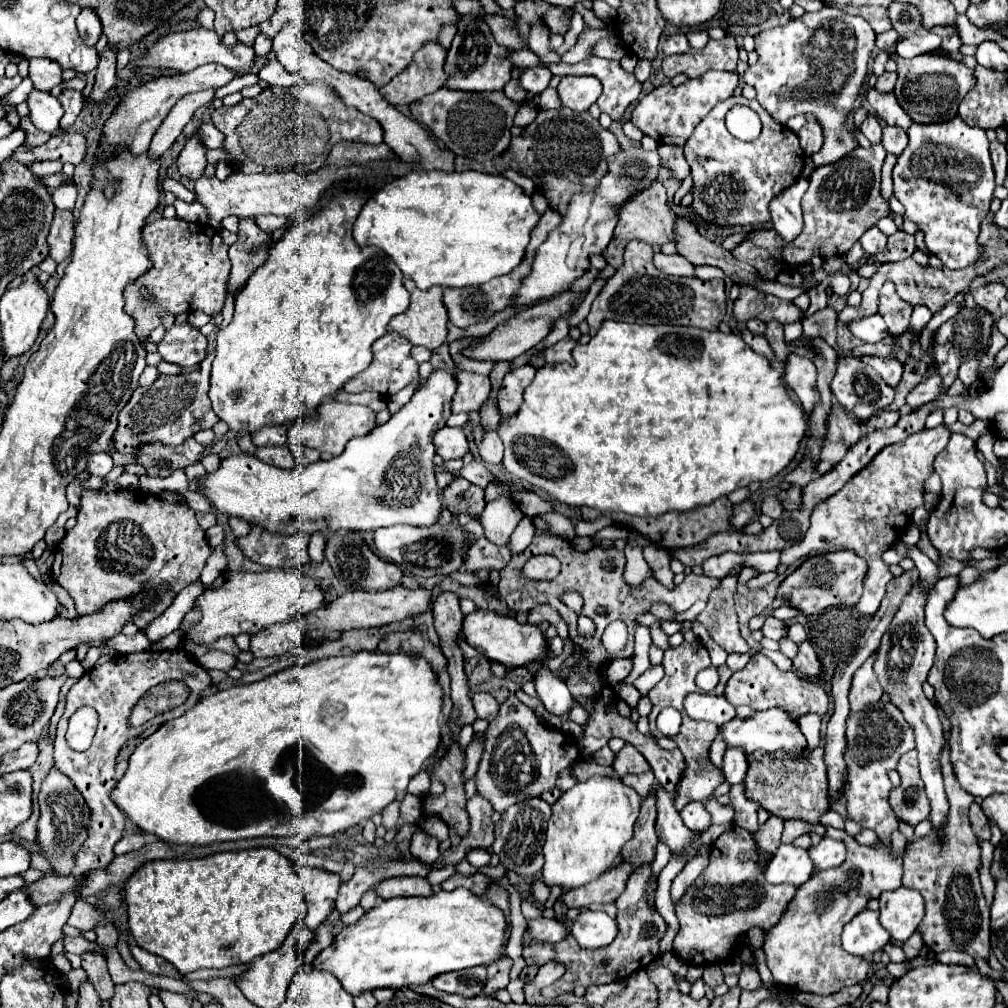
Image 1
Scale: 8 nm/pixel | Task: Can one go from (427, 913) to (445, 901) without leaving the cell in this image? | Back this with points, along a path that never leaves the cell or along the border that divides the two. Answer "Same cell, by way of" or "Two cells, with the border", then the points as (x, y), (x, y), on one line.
Same cell, by way of (435, 904)

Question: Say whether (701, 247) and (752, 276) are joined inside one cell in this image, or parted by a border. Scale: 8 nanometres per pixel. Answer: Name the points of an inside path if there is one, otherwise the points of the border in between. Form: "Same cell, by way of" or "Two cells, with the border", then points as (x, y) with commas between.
Same cell, by way of (727, 258)

